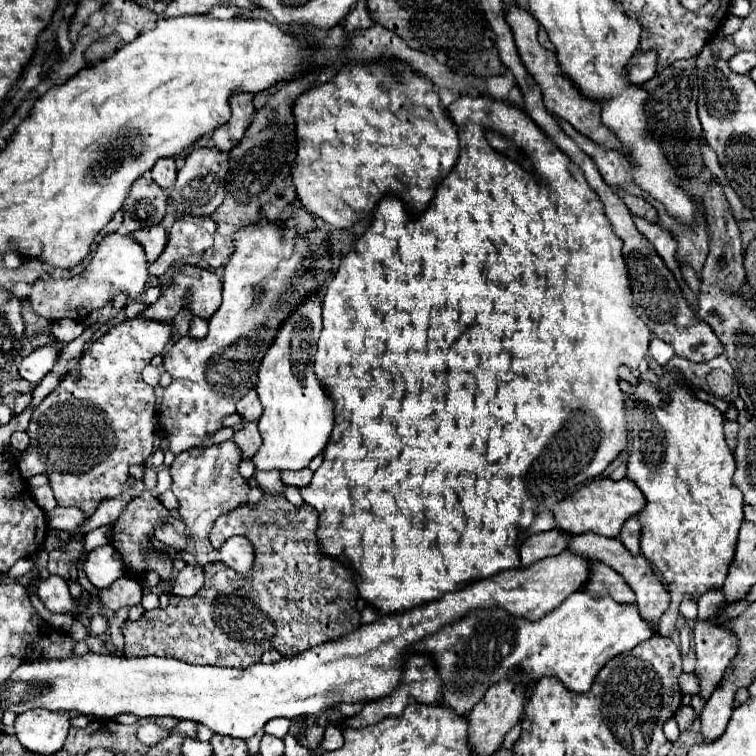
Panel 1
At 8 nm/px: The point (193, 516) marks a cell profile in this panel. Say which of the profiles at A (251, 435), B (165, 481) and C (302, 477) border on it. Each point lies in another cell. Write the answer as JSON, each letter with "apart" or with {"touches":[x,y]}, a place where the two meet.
{"A":{"touches":[238,448]},"B":{"touches":[171,480]},"C":"apart"}

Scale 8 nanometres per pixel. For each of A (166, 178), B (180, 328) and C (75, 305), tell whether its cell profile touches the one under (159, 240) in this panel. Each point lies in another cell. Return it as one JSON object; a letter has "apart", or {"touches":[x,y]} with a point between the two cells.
{"A":"apart","B":"apart","C":{"touches":[141,245]}}

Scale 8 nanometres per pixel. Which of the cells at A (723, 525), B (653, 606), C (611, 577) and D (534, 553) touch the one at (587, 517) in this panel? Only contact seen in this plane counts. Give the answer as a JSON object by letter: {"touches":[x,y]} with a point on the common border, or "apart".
{"A":{"touches":[641,491]},"B":{"touches":[595,533]},"C":"apart","D":{"touches":[564,531]}}

